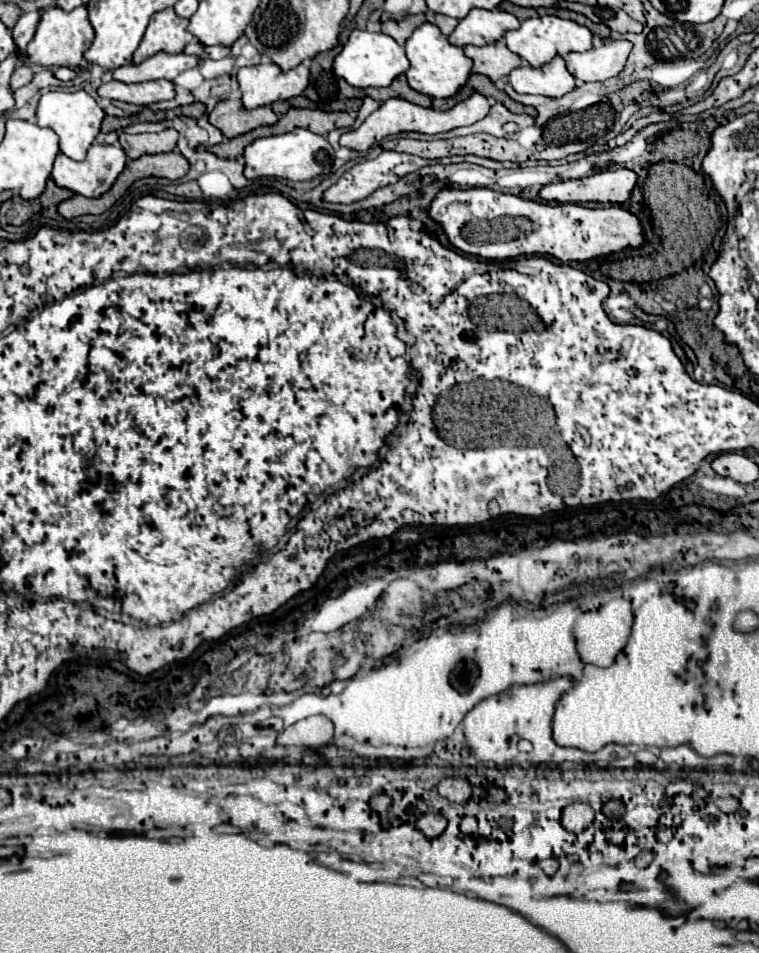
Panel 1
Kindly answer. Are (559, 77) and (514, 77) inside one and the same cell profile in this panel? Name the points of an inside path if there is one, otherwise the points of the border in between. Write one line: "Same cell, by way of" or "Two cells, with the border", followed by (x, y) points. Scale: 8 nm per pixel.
Same cell, by way of (550, 79)

